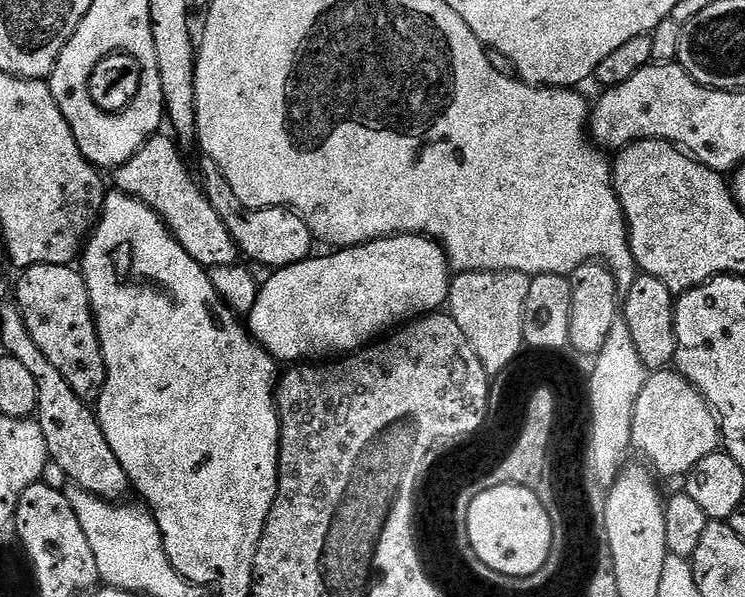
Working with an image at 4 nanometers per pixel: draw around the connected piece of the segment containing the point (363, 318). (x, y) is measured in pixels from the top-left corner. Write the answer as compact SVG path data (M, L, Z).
M415 234L386 236L383 240L371 240L369 244L358 244L354 248L342 248L333 251L333 253L333 256L319 256L319 254L316 254L297 264L281 267L279 270L273 271L276 273L268 281L263 281L260 284L258 302L254 302L254 310L246 317L246 324L250 329L252 339L256 343L262 344L264 349L277 361L320 362L325 358L336 358L341 354L359 352L361 348L373 343L377 338L383 337L389 330L395 329L397 326L403 325L405 322L411 322L419 317L439 313L447 305L450 283L448 256L436 241L430 240L426 236L417 236Z

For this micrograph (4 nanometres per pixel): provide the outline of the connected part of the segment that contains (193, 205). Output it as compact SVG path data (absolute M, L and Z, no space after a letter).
M164 135L152 136L142 146L142 150L138 150L134 158L130 158L130 162L115 169L115 191L125 192L127 196L132 196L157 212L182 250L186 250L186 254L190 254L190 258L194 258L194 262L201 264L205 270L225 268L237 263L238 249L230 230L226 230L226 222L222 222L218 210L210 206L194 176L192 181L192 176L176 149L177 141L171 135Z

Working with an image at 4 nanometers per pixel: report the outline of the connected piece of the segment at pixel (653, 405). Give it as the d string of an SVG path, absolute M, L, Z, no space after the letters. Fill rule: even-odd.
M675 370L649 375L642 394L638 394L638 402L634 402L632 448L657 477L687 477L690 469L698 466L702 458L717 452L721 444L716 413L694 384Z

